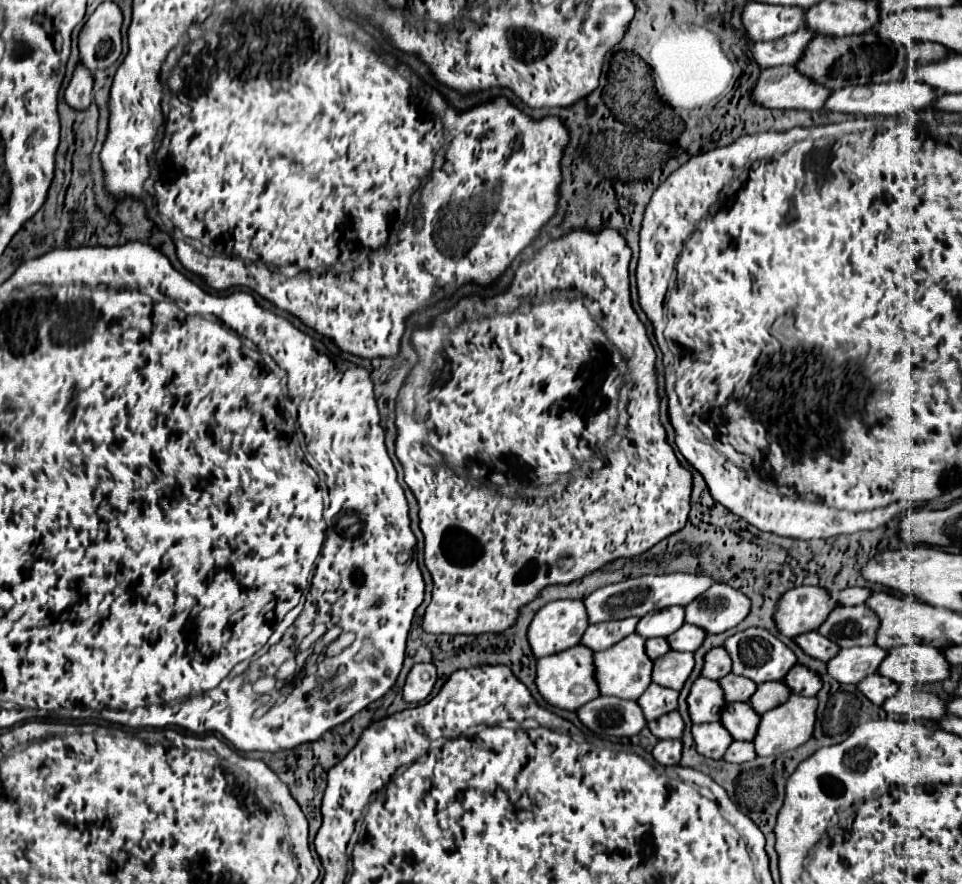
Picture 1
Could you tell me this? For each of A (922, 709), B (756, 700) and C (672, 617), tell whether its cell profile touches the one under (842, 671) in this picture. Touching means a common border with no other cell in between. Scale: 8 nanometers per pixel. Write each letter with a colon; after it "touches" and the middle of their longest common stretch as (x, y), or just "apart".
A: apart
B: apart
C: apart

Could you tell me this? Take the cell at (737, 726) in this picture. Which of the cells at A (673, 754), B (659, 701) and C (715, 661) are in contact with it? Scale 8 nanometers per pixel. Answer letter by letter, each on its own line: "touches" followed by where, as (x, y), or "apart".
A: apart
B: apart
C: apart

